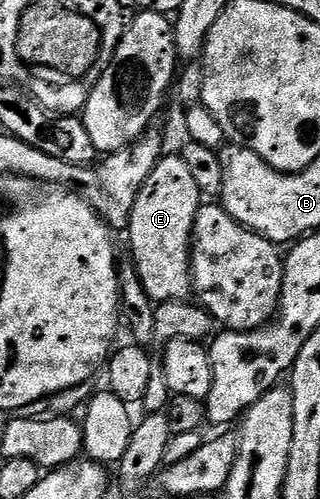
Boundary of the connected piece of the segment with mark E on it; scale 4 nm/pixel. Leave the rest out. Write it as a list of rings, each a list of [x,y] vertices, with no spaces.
[[[161,155],[154,166],[150,178],[138,190],[138,202],[134,202],[134,210],[130,214],[130,222],[126,229],[128,244],[132,247],[131,263],[136,266],[136,273],[153,302],[166,300],[188,300],[193,295],[192,287],[192,231],[196,225],[196,217],[202,207],[202,193],[198,182],[190,175],[183,155]]]

